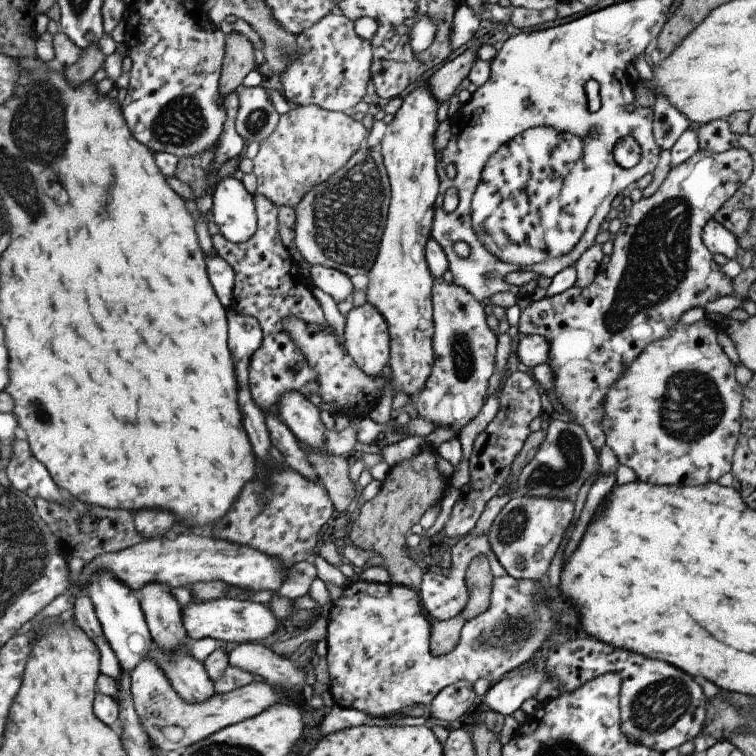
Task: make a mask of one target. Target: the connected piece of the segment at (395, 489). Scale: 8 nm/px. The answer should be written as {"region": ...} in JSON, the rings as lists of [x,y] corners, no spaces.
{"region":[[[426,443],[413,457],[401,457],[399,464],[388,471],[380,492],[363,504],[358,518],[348,529],[348,536],[354,545],[382,556],[392,583],[406,585],[411,589],[420,588],[423,571],[422,565],[412,561],[406,552],[406,535],[419,527],[424,512],[441,502],[451,486],[449,478],[438,471],[436,458],[436,451]]]}

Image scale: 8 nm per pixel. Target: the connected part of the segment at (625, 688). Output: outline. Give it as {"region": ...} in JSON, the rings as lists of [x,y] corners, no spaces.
{"region":[[[593,637],[576,638],[554,644],[545,652],[543,668],[550,674],[550,681],[558,684],[561,694],[570,694],[602,674],[618,672],[622,678],[620,686],[620,717],[622,732],[630,742],[653,747],[665,753],[693,741],[704,727],[709,695],[701,688],[699,681],[672,666],[664,660],[642,656],[630,650],[614,648]]]}

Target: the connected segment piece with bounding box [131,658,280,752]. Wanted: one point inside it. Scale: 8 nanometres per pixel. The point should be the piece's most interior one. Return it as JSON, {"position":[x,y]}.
{"position":[171,723]}

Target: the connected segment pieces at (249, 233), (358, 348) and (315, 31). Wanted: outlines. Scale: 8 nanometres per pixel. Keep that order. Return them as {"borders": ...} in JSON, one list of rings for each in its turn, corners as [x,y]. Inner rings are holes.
{"borders":[[[[230,175],[220,179],[213,190],[210,220],[214,221],[225,239],[243,243],[254,236],[257,214],[253,195],[242,181]]],[[[367,300],[362,306],[353,306],[346,315],[344,328],[345,351],[366,374],[382,375],[382,368],[389,364],[390,335],[386,320],[378,309]]],[[[328,14],[318,20],[314,26],[304,30],[296,38],[298,60],[292,60],[290,66],[280,74],[282,94],[286,101],[292,100],[298,105],[318,105],[329,111],[350,111],[366,95],[366,85],[372,78],[370,68],[374,54],[371,40],[360,38],[355,32],[354,21],[344,14]]]]}

